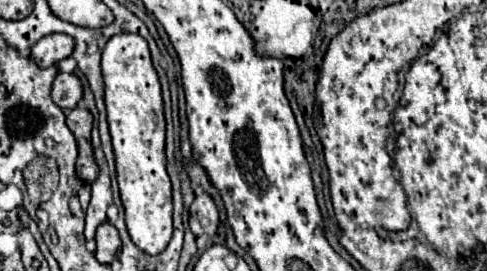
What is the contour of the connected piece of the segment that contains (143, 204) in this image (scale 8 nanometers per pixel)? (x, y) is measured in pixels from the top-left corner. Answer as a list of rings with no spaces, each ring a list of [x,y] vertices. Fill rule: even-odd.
[[[139,34],[111,36],[101,58],[105,78],[105,106],[113,140],[119,192],[131,240],[147,254],[167,248],[173,234],[171,180],[165,160],[165,118],[159,76],[153,68],[147,40]]]

